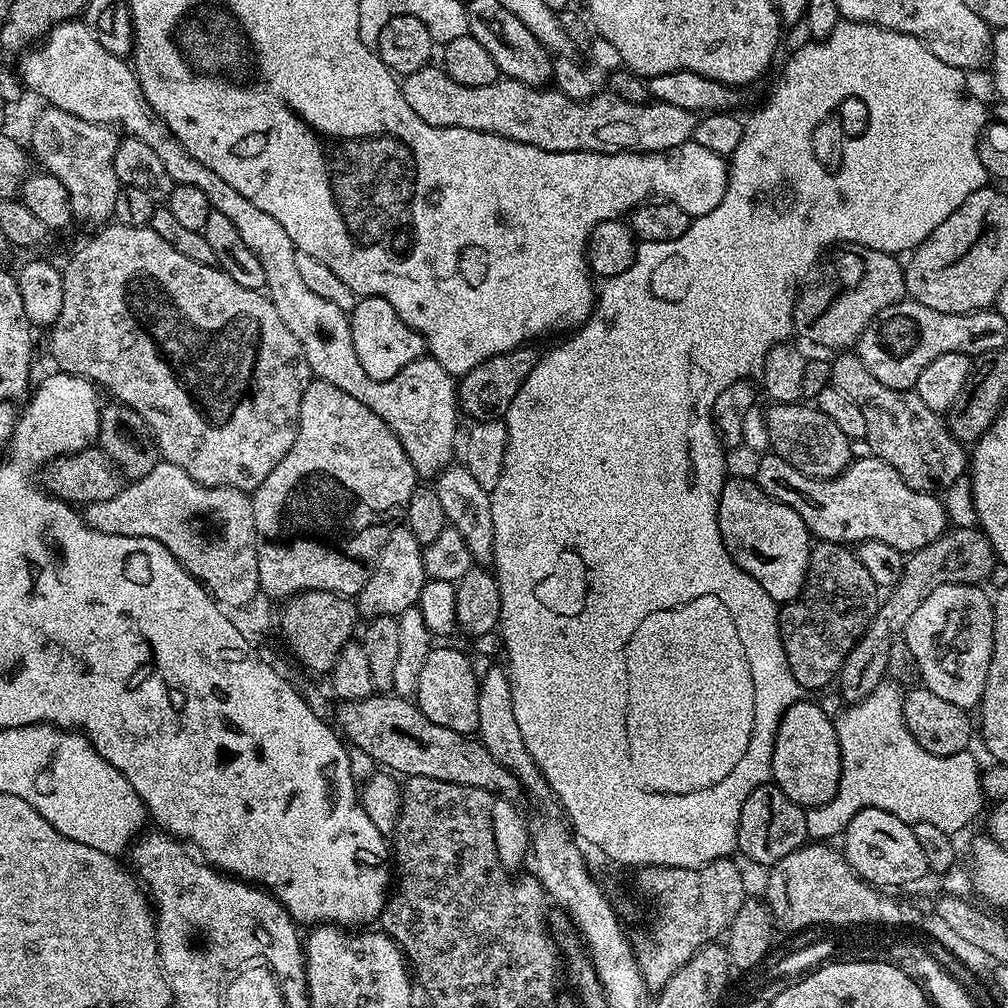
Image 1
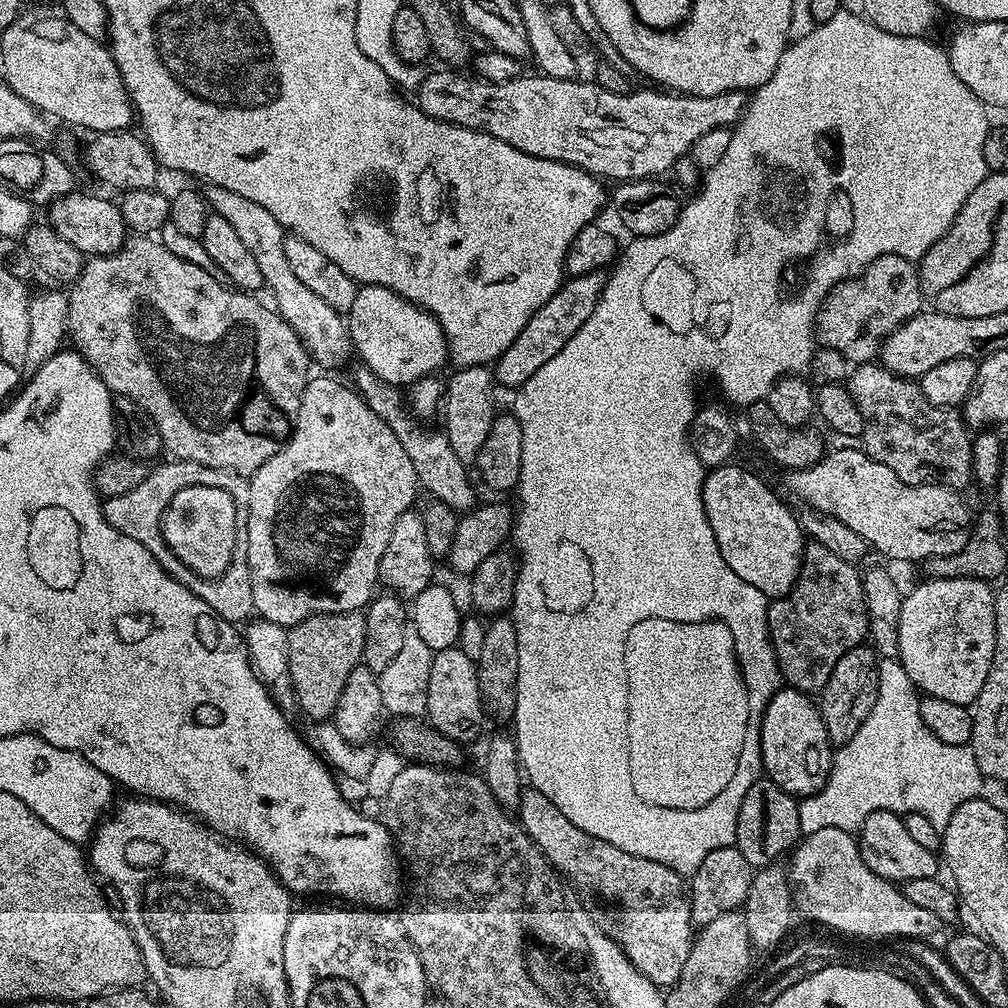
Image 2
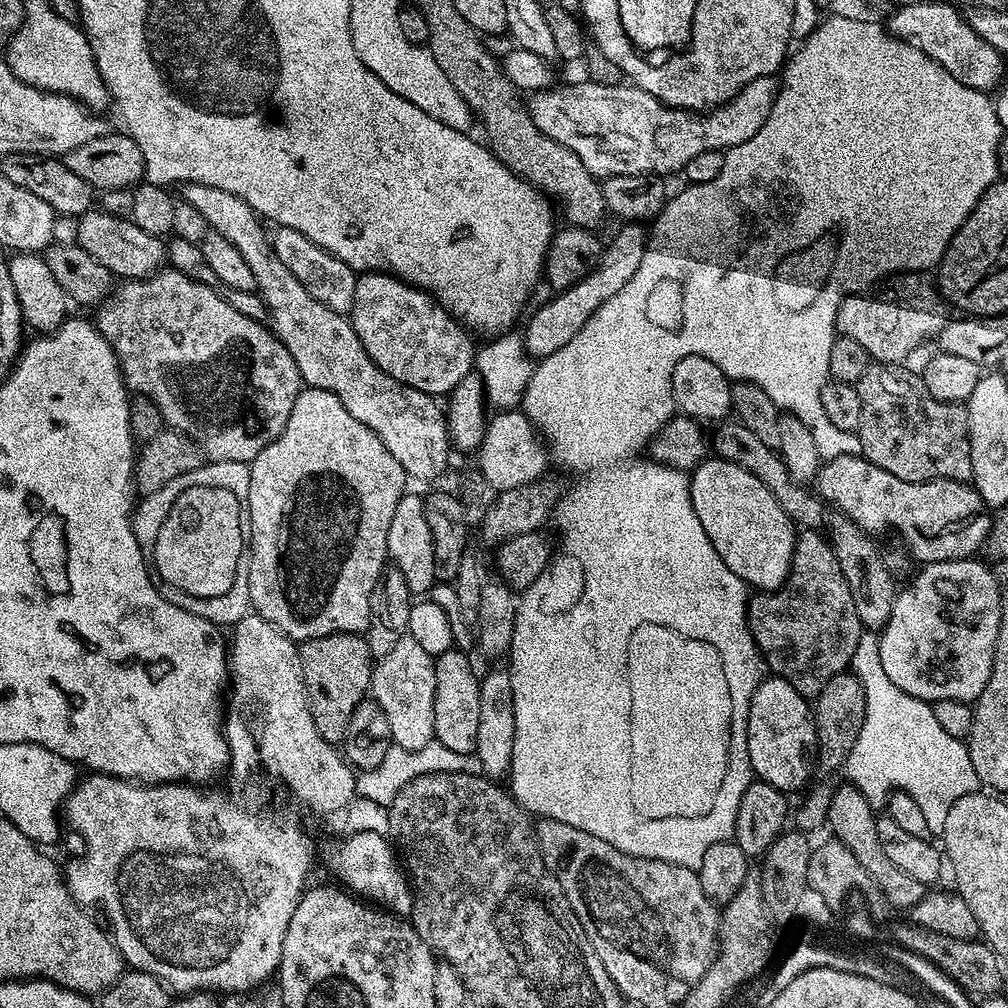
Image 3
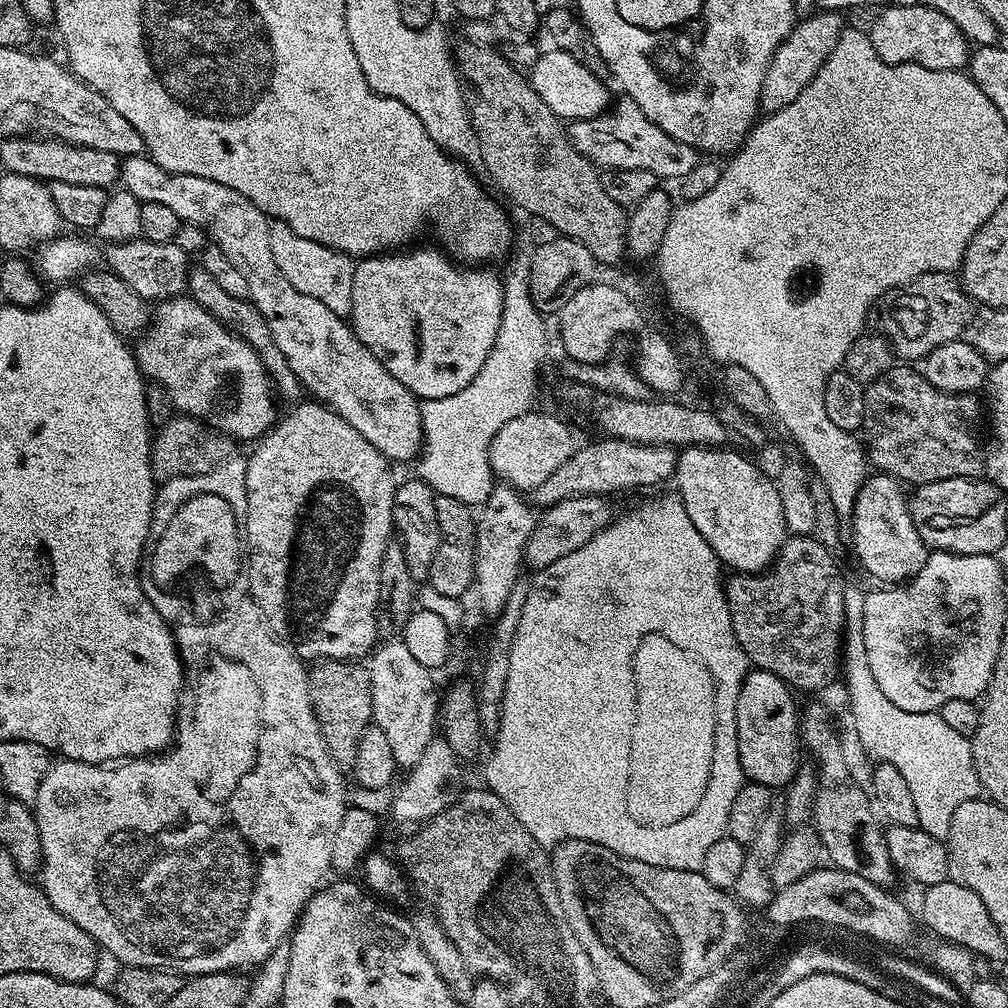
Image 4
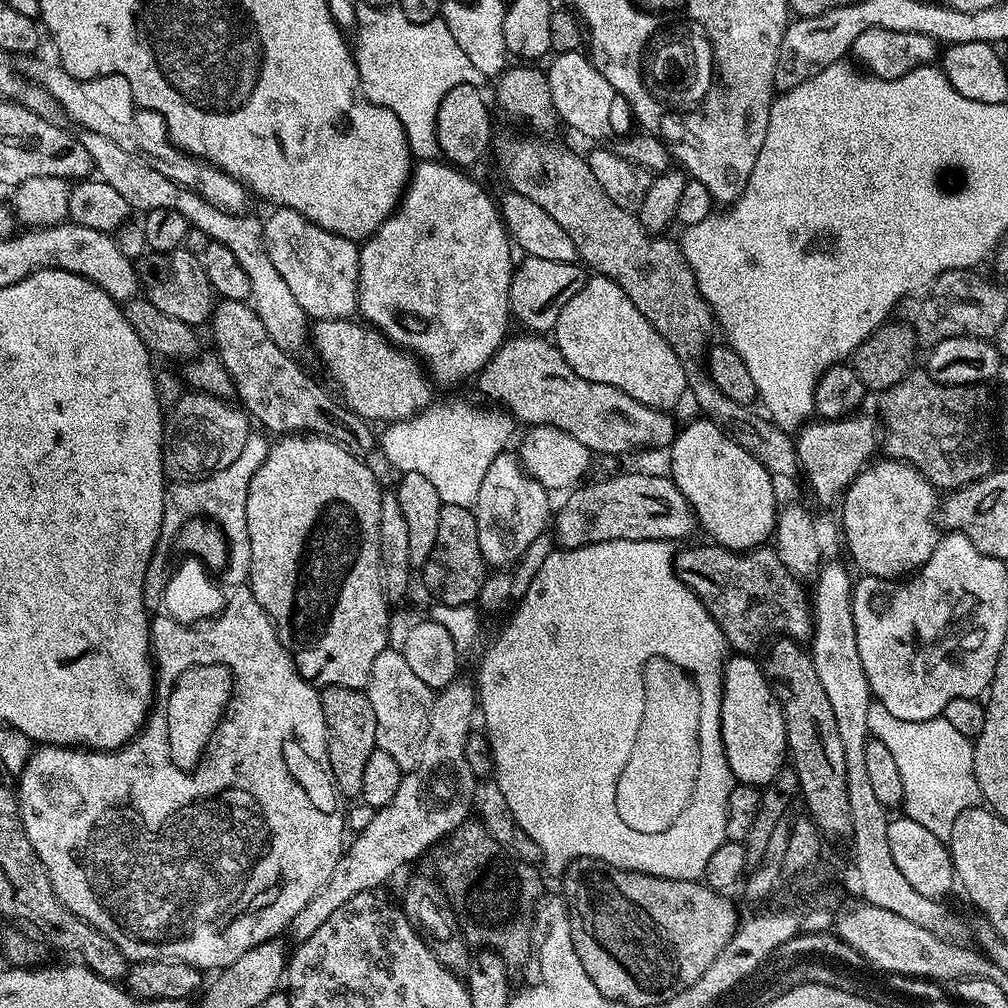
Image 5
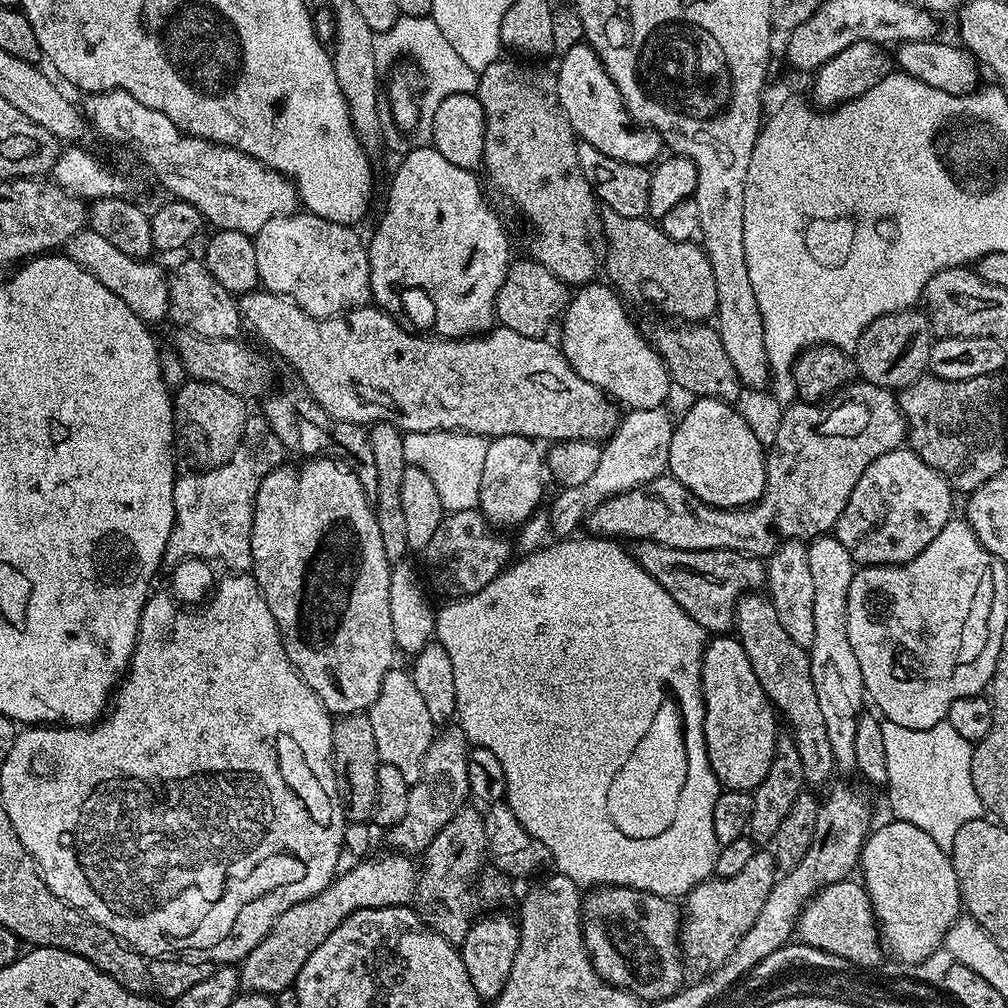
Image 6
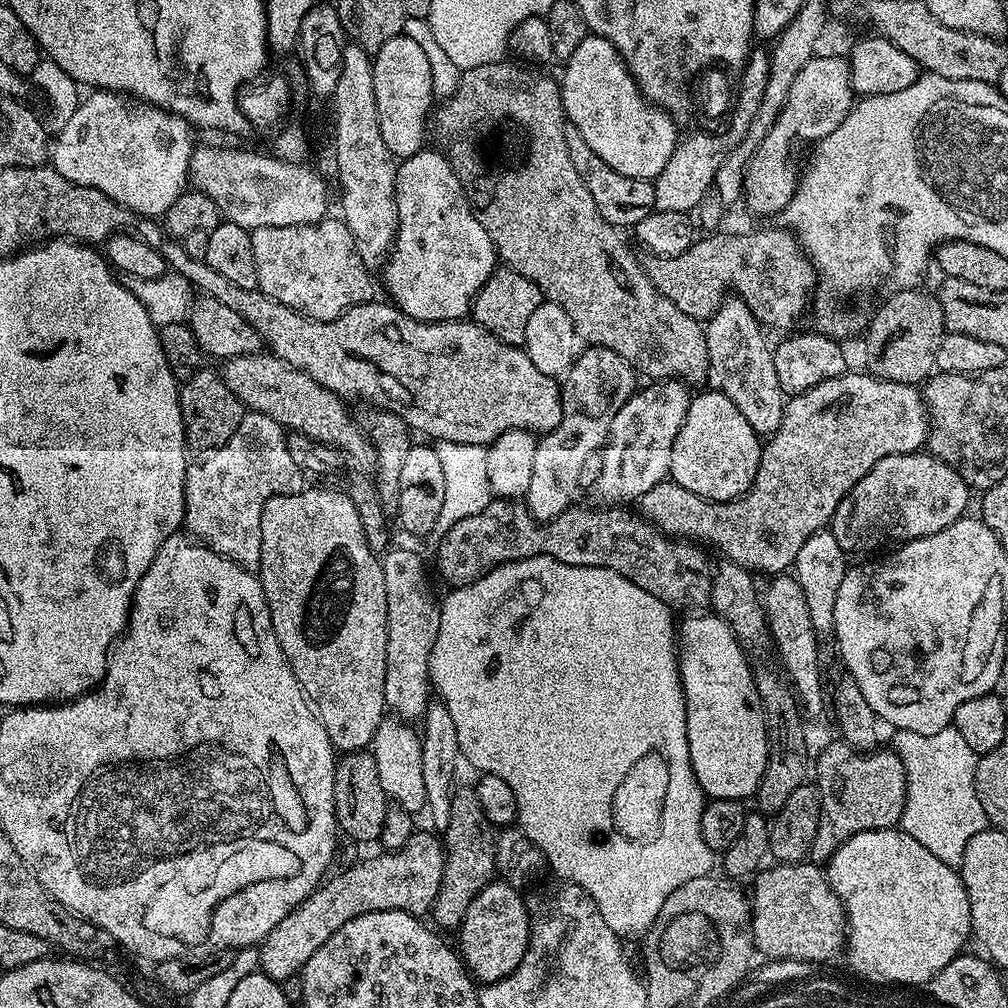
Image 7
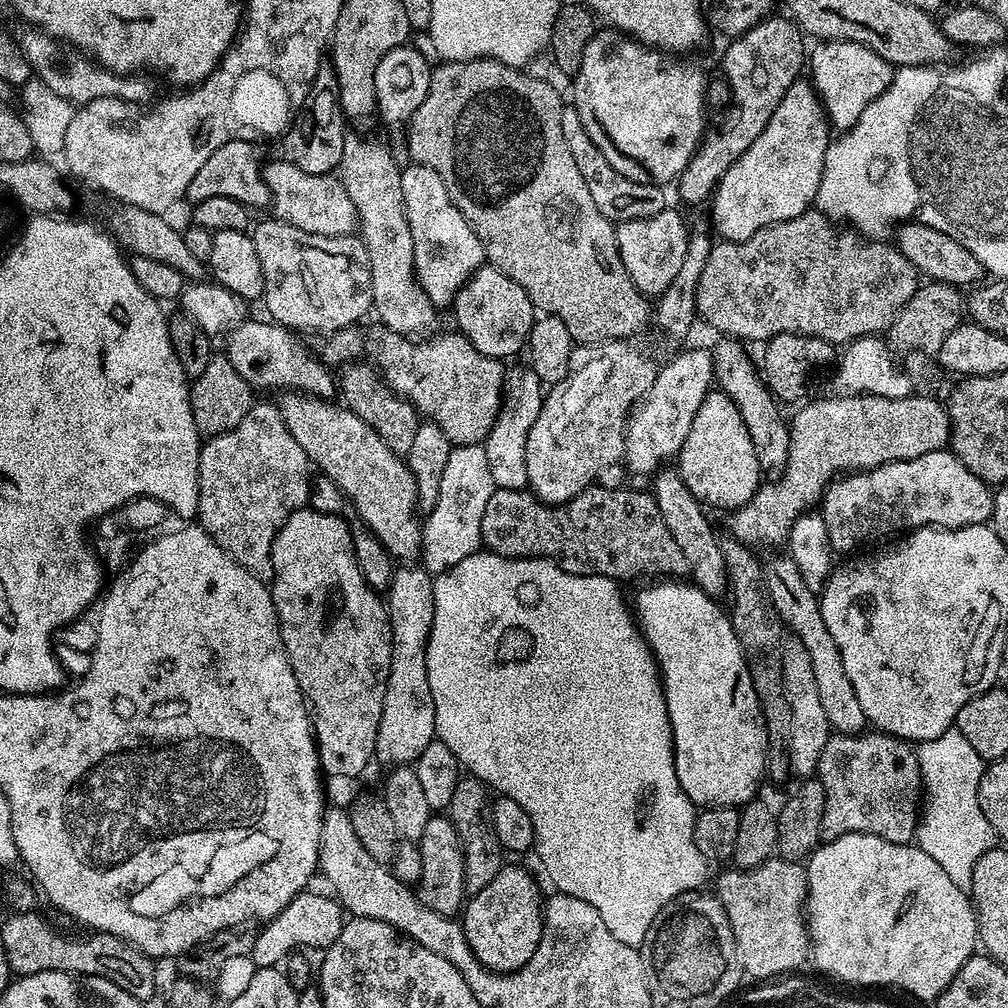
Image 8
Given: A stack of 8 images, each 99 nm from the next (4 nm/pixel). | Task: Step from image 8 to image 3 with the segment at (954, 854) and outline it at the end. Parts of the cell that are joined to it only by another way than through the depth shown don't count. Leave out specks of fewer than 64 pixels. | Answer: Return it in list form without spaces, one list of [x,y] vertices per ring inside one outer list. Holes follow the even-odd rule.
[[[861,635],[858,650],[854,650],[852,655],[850,671],[858,677],[866,694],[866,718],[862,722],[862,730],[858,730],[858,742],[854,742],[854,750],[850,750],[842,769],[843,775],[848,775],[845,776],[847,783],[853,784],[874,806],[883,805],[895,791],[910,794],[910,798],[918,802],[933,834],[940,834],[954,802],[978,788],[974,762],[970,762],[967,743],[954,738],[954,734],[946,734],[946,729],[938,723],[938,718],[934,718],[934,710],[929,701],[906,694],[906,690],[900,690],[890,680],[882,666],[880,641],[875,635]]]

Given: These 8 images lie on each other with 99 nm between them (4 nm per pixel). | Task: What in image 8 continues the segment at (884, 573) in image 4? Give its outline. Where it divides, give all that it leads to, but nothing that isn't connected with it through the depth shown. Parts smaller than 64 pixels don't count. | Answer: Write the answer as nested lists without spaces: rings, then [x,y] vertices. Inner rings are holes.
[[[941,450],[922,454],[922,458],[893,460],[890,464],[833,480],[824,490],[822,515],[832,552],[852,554],[859,544],[888,536],[891,532],[904,534],[917,528],[988,524],[993,501],[994,492],[989,485],[970,474],[951,450]]]

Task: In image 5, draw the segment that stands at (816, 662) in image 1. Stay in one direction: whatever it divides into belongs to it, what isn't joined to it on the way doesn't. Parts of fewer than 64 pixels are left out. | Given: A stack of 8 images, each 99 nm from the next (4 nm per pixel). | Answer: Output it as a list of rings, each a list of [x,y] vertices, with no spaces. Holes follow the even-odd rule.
[[[707,542],[697,548],[675,553],[676,574],[706,606],[710,618],[718,622],[728,639],[729,649],[740,654],[756,654],[773,638],[804,642],[812,635],[813,608],[801,581],[778,558],[775,547],[761,546],[747,552],[731,552],[721,544]]]

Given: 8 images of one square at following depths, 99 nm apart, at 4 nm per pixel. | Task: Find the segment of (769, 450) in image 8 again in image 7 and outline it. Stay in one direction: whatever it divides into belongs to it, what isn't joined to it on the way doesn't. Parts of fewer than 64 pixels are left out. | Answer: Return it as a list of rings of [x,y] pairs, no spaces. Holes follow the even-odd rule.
[[[729,295],[720,303],[720,309],[707,321],[706,350],[711,375],[716,376],[715,387],[742,410],[742,418],[758,434],[773,434],[782,422],[786,397],[774,370],[773,349],[768,348],[762,322],[739,296]]]

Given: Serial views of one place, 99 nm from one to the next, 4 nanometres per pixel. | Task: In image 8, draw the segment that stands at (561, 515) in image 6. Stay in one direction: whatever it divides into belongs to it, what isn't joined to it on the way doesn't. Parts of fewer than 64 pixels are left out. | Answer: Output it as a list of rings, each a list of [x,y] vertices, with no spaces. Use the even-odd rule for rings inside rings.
[[[685,347],[668,365],[661,367],[656,373],[651,390],[644,399],[631,410],[628,417],[627,432],[625,434],[625,450],[623,463],[636,476],[651,477],[661,466],[667,465],[671,458],[679,457],[682,446],[686,442],[686,434],[694,426],[694,414],[698,414],[698,406],[707,398],[714,384],[712,371],[712,352],[706,349],[690,349]]]

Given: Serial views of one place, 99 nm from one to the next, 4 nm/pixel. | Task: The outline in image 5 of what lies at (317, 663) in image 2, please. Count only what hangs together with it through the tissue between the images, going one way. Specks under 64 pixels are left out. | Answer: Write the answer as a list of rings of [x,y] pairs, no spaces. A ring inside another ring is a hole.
[[[329,688],[320,692],[322,714],[328,727],[328,757],[336,791],[341,797],[359,797],[362,790],[362,773],[366,762],[376,748],[376,719],[374,706],[370,706],[367,691],[358,688]]]

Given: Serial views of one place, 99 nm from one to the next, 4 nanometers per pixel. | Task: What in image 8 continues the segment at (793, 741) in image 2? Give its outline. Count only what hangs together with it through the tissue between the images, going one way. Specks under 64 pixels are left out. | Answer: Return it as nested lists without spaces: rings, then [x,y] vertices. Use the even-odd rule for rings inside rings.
[[[668,578],[644,587],[648,588],[637,594],[636,604],[634,600],[634,615],[640,631],[644,633],[644,640],[652,650],[652,657],[656,659],[656,667],[660,669],[660,684],[664,688],[672,727],[674,770],[678,774],[678,782],[697,806],[734,808],[749,804],[757,799],[760,779],[763,781],[766,776],[768,731],[729,613],[725,609],[723,612],[713,597],[707,596],[691,582]]]

